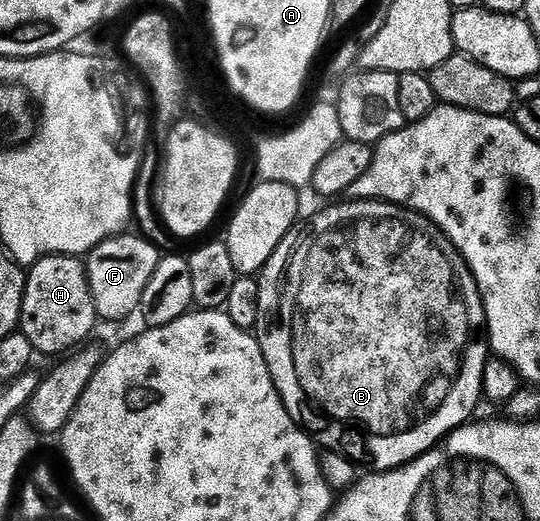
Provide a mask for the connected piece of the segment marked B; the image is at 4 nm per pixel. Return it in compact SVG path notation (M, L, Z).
M347 201L325 205L328 207L321 214L313 216L309 230L293 228L282 244L278 244L274 256L270 256L258 278L260 291L254 333L260 341L262 356L270 368L270 376L285 408L309 438L319 443L325 451L342 454L361 467L368 466L364 468L376 472L398 470L432 449L453 430L465 425L475 415L472 413L476 405L482 402L484 366L490 357L484 331L484 302L470 268L456 251L456 245L429 218L417 214L415 210L395 206L393 202Z

